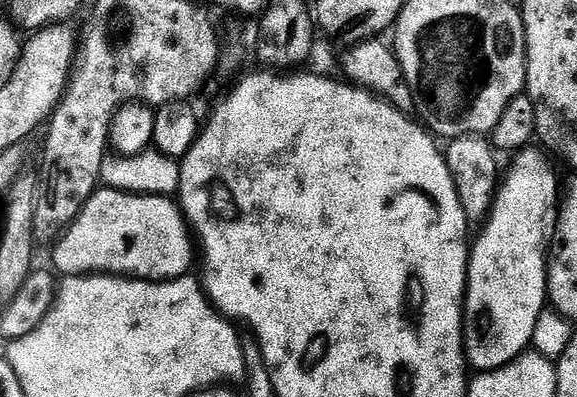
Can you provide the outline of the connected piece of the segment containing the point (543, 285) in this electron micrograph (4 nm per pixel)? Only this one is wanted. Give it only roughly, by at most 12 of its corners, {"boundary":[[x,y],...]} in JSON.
{"boundary":[[540,148],[504,174],[469,254],[477,371],[532,346],[547,309],[557,173]]}

